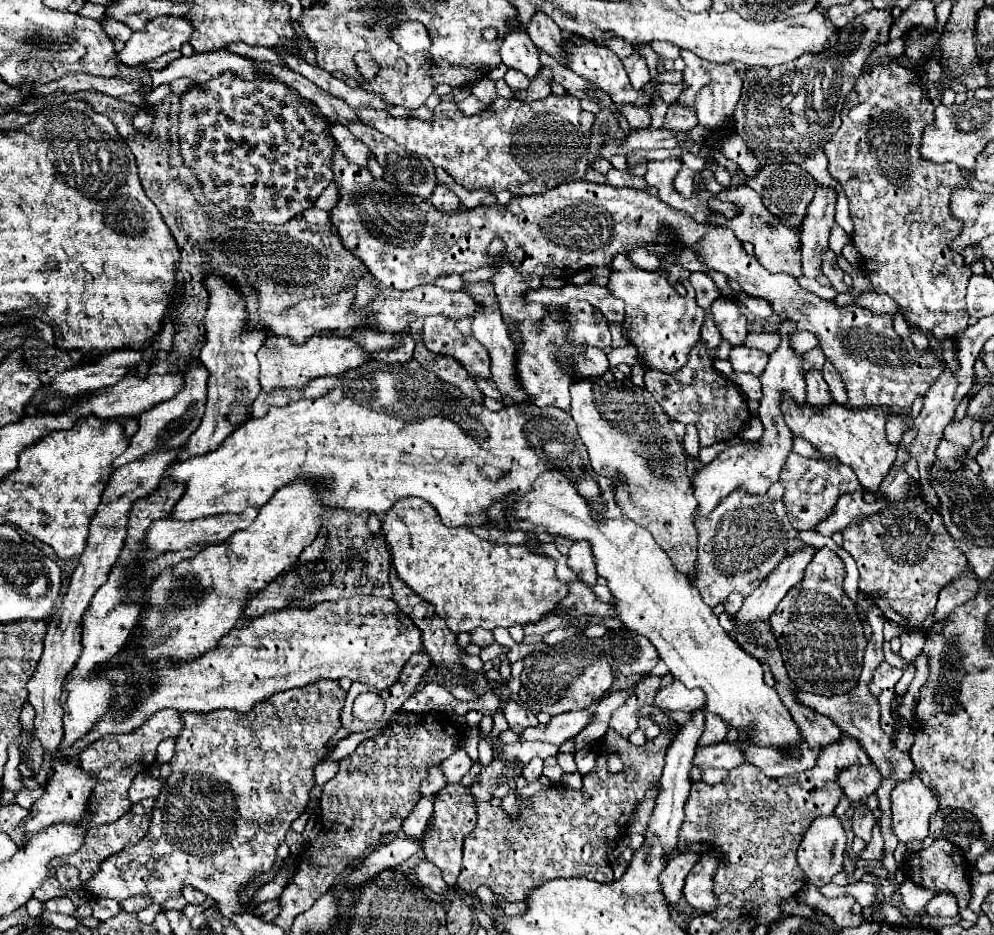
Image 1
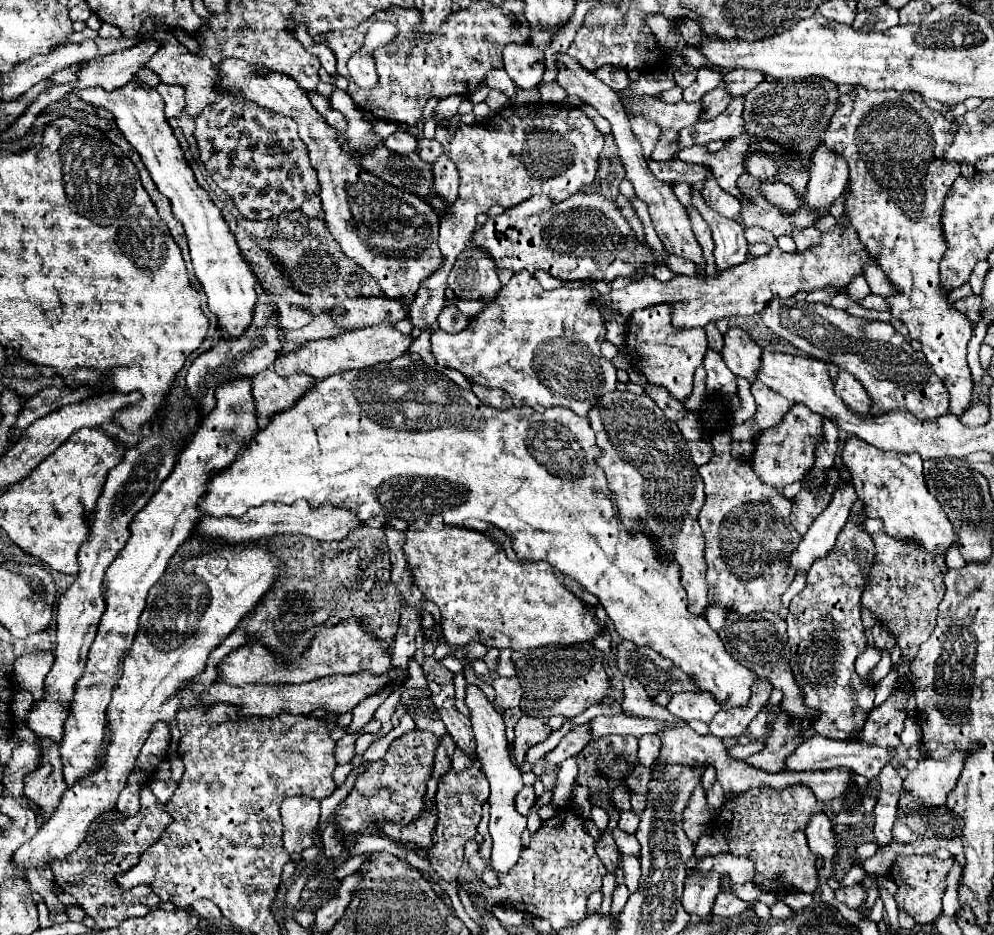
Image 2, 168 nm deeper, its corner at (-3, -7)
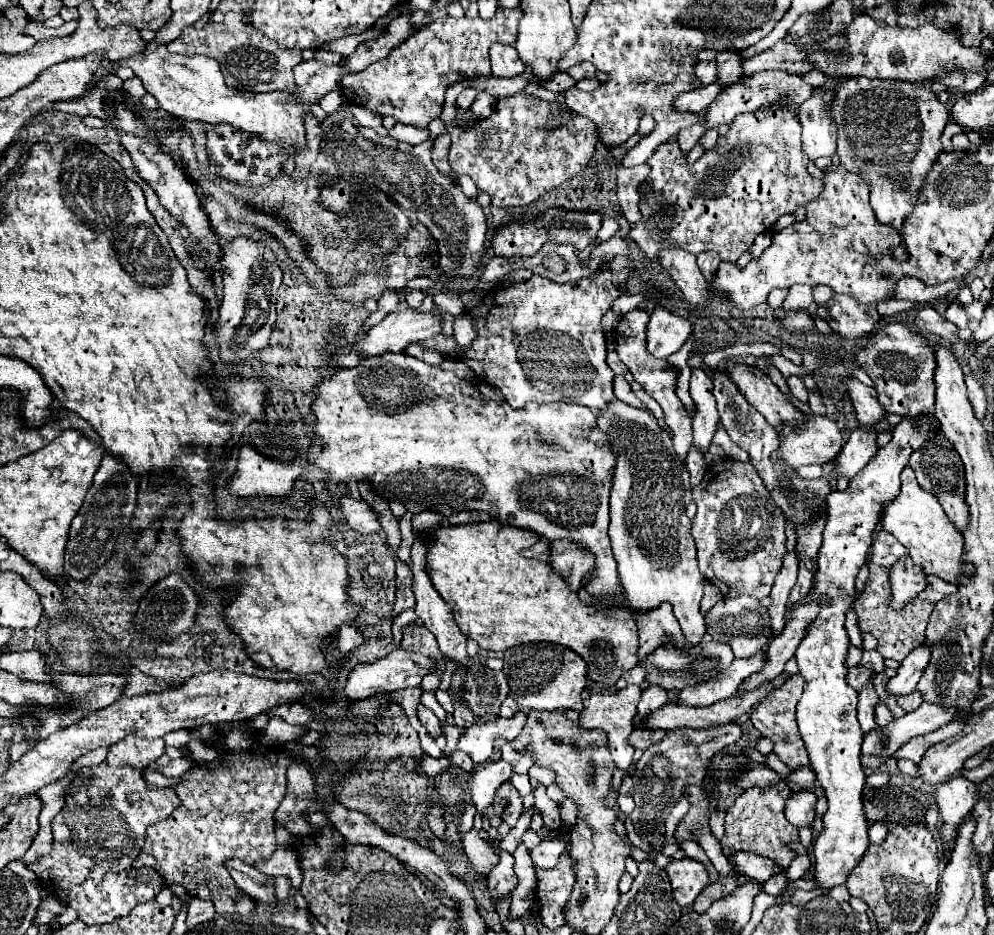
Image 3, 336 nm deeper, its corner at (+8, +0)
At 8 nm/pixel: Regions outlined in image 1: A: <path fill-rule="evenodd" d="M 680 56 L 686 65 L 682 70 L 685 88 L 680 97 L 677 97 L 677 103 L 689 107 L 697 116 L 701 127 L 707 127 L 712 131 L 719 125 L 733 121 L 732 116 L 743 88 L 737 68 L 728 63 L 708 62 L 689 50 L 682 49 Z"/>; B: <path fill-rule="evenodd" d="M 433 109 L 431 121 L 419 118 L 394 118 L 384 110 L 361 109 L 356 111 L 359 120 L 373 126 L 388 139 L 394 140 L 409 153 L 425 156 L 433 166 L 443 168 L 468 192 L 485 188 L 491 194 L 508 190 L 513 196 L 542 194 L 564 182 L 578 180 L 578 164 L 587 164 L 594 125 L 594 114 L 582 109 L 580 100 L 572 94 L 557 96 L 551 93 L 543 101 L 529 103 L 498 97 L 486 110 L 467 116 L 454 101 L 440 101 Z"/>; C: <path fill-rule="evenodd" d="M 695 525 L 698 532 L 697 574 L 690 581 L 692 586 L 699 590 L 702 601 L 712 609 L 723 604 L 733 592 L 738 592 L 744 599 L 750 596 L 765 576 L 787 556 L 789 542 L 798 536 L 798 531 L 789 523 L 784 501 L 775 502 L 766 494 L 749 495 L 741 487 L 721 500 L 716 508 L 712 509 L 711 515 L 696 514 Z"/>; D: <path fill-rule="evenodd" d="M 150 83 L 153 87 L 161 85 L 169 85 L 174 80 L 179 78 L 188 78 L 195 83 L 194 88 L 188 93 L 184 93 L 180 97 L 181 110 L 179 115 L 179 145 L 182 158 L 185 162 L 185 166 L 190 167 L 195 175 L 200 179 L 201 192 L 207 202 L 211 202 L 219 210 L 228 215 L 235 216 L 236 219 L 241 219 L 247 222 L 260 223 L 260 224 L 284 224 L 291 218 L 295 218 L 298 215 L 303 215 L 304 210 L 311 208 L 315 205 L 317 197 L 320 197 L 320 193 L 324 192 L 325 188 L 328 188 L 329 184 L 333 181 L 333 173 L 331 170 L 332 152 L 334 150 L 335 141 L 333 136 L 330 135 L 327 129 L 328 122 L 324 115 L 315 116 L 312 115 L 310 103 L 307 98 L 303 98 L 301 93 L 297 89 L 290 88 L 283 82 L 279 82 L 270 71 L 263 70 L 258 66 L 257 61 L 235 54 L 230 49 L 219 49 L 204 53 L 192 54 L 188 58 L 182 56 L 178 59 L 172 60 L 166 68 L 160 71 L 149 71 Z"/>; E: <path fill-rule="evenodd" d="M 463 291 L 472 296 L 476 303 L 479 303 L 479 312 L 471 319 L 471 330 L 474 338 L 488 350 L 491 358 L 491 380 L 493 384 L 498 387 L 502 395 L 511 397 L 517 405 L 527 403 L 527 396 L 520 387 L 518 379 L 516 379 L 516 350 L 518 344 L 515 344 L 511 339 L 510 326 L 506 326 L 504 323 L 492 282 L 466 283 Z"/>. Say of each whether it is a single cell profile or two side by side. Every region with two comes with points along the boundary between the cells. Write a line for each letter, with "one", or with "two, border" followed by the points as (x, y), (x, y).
A: one
B: one
C: one
D: two, border (276, 79), (261, 77), (247, 80), (230, 71), (224, 71), (205, 82), (195, 84)
E: one

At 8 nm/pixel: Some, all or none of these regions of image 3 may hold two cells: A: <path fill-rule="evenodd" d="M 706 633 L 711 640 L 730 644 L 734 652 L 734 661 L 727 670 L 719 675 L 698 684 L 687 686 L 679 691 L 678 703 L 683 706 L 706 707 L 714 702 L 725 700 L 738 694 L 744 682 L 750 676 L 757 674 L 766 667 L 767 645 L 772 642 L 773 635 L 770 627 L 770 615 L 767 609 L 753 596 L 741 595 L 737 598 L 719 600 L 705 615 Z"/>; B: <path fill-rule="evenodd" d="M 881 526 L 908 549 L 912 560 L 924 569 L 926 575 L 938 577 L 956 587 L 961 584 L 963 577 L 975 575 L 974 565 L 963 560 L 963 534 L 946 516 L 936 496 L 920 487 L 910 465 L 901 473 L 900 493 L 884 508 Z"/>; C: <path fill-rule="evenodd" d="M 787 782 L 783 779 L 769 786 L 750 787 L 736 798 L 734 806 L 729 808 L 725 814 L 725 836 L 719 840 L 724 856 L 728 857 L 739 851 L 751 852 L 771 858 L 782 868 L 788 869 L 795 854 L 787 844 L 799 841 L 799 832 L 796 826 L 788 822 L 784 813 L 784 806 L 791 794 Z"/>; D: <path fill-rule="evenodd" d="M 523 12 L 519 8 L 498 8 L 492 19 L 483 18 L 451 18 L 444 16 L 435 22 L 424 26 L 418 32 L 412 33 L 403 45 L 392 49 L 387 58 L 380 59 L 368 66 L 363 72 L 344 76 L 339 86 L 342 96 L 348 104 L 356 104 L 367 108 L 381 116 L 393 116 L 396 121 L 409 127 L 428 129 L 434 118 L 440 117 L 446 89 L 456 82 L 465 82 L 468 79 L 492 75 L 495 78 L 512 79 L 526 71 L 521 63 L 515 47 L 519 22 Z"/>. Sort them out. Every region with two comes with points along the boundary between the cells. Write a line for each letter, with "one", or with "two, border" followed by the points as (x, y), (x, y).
A: two, border (764, 650), (756, 651), (748, 657), (735, 658)
B: one
C: one
D: two, border (514, 46), (496, 42), (489, 49), (488, 58), (491, 74)

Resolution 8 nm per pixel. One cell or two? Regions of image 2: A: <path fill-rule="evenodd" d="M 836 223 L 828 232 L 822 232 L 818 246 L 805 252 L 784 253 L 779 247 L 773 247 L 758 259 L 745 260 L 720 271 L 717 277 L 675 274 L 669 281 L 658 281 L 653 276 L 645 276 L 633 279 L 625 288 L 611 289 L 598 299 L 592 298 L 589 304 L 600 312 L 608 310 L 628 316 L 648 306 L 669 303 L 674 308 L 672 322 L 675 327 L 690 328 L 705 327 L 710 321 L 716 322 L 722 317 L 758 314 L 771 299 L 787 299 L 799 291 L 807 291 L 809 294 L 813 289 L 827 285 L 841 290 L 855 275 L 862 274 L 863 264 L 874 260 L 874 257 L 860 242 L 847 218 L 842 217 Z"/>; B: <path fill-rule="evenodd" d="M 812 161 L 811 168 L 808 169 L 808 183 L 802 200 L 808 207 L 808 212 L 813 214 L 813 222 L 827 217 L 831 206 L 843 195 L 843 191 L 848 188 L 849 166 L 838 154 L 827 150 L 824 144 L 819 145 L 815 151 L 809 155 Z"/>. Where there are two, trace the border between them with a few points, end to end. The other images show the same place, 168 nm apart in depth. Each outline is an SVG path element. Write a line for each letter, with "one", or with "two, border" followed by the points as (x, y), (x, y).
A: one
B: one

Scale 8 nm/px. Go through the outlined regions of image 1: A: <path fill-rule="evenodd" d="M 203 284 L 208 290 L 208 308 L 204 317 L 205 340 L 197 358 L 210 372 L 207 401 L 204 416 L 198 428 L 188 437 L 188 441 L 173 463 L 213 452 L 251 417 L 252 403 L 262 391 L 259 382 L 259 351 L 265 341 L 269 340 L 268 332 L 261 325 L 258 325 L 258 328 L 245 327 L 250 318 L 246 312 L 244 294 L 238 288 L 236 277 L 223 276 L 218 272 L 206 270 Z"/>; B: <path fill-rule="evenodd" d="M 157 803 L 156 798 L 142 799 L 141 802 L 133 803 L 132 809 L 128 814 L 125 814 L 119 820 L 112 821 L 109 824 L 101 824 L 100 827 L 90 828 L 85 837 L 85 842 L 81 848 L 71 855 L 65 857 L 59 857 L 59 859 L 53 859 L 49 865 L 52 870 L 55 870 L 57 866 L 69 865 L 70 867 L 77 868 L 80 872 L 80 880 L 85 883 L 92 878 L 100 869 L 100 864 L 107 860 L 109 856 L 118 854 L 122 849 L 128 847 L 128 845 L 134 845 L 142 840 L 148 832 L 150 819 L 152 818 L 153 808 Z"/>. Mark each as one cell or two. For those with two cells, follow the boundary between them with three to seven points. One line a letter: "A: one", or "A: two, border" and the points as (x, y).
A: one
B: one

